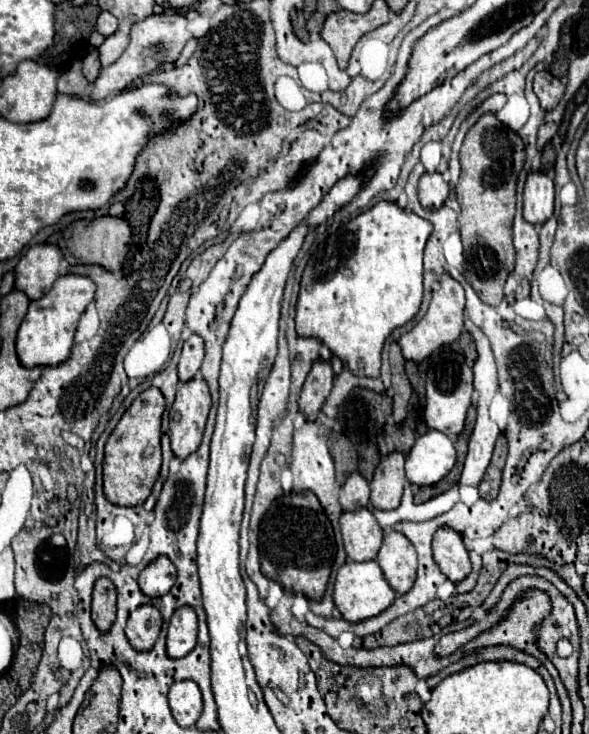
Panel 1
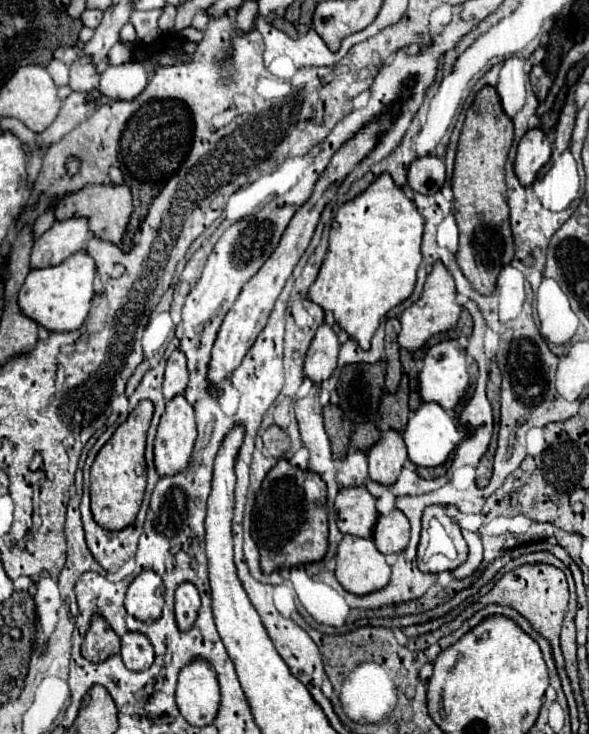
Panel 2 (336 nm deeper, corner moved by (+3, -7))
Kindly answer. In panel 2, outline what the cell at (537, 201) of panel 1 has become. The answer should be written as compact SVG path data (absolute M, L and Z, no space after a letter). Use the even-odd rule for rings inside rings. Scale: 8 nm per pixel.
M531 129L523 135L517 147L515 157L515 173L521 181L521 185L531 187L537 179L537 173L543 165L551 159L551 143L547 135L541 129Z

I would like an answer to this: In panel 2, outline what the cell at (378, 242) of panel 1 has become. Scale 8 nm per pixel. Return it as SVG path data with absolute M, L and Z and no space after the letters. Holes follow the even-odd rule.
M383 173L365 193L347 201L339 207L329 235L329 249L325 261L319 269L315 283L307 291L307 299L317 303L323 311L331 311L335 323L347 331L351 339L359 343L363 351L369 349L371 337L377 331L381 319L397 305L401 305L415 287L415 275L421 265L421 235L423 235L423 217L413 205L411 199L405 197L403 189L399 189L393 179Z

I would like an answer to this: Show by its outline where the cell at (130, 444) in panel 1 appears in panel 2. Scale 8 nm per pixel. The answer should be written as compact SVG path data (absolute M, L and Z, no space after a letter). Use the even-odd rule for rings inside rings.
M141 401L103 445L91 467L91 511L93 519L105 529L125 529L137 517L145 493L145 437L153 417L153 403Z

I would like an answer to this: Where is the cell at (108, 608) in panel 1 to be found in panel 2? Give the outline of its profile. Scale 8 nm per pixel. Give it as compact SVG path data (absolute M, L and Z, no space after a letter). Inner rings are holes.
M93 615L89 631L83 639L81 645L81 655L91 661L91 663L101 663L105 659L109 659L111 655L119 653L119 637L115 635L115 631L109 627L109 623L101 617L101 615Z

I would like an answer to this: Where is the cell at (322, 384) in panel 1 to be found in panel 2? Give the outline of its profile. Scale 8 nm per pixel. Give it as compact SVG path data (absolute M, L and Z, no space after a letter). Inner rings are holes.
M323 323L317 329L317 333L311 341L311 347L307 351L305 369L303 369L305 377L311 379L313 383L327 381L337 367L337 353L339 353L337 335L333 333L329 323Z

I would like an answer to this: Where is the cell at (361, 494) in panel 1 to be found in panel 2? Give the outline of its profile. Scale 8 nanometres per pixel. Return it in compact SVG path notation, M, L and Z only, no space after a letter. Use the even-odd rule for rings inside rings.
M349 449L347 457L337 467L337 483L341 487L361 487L369 479L367 457L363 451Z

